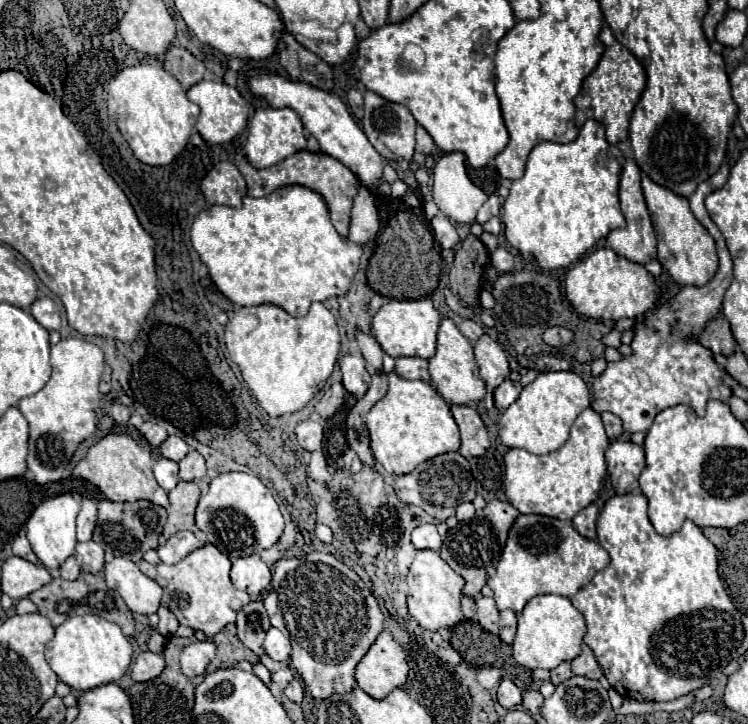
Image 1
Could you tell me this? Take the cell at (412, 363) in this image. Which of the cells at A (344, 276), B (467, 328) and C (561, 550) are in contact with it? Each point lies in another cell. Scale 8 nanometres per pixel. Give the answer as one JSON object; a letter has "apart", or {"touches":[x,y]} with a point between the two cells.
{"A":"apart","B":"apart","C":"apart"}

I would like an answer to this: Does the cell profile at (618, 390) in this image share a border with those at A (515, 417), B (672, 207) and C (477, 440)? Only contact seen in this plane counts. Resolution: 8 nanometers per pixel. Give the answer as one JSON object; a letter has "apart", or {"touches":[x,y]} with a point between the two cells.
{"A":{"touches":[591,396]},"B":{"touches":[714,243]},"C":"apart"}

